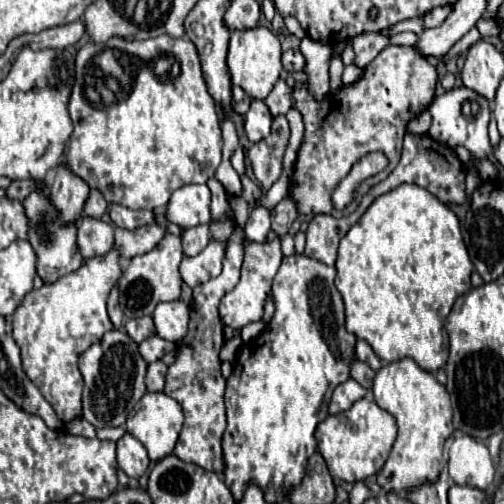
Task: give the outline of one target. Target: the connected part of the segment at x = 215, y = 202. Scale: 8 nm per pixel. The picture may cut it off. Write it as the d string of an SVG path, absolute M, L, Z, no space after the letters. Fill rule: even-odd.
M209 178L207 186L211 190L211 218L219 220L219 218L233 218L225 188L221 186L221 182L217 178Z

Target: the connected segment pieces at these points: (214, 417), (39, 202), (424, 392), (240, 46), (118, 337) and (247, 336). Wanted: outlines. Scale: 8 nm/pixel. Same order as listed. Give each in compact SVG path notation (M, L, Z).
M235 226L233 234L227 240L225 246L225 258L223 258L223 272L217 278L211 278L209 282L197 286L193 290L193 304L191 304L191 320L189 320L189 332L187 336L177 344L177 360L169 366L167 382L165 382L165 394L177 400L183 406L185 422L183 430L179 434L179 440L175 444L173 454L185 462L193 462L205 470L223 474L223 454L221 454L221 436L225 432L225 378L221 376L221 362L219 362L219 350L225 344L223 336L223 322L219 318L219 302L223 294L235 288L241 274L243 264L243 250L245 250L245 234L241 226Z
M33 190L25 200L23 208L27 210L27 218L31 222L31 234L29 244L33 246L37 254L37 274L43 278L43 282L55 282L57 278L77 270L83 264L83 256L79 254L75 234L77 234L77 222L65 224L61 220L59 210L55 210L51 198L43 190Z
M401 358L385 364L377 372L373 380L373 396L375 402L387 410L399 426L397 440L385 462L385 474L383 468L377 474L379 486L395 490L397 494L407 494L425 482L437 480L443 465L447 464L443 444L453 434L451 402L445 386L439 384L431 372L419 368L413 358Z
M251 28L251 30L231 32L227 68L231 74L231 82L235 86L241 86L251 98L259 98L259 100L267 98L267 94L273 90L283 70L279 38L269 28Z
M109 330L101 342L93 344L89 350L85 350L79 358L79 370L85 380L83 388L83 418L89 420L95 428L105 428L105 426L123 426L127 414L135 406L135 402L141 400L141 396L147 392L145 390L145 372L147 372L147 362L139 354L139 348L131 338L127 338L127 332L123 330Z
M253 322L253 324L247 324L243 330L241 330L241 340L243 342L249 342L253 336L257 336L261 330L265 328L265 322Z

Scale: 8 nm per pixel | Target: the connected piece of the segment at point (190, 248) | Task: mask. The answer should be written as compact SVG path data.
M203 224L203 226L193 226L193 228L187 228L183 230L183 254L185 256L195 256L199 254L211 240L209 236L209 226Z

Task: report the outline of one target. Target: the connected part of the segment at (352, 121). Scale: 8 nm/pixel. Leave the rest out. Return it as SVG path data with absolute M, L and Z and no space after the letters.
M387 46L369 66L365 66L363 76L357 82L341 86L323 100L315 100L309 94L305 72L287 72L285 82L291 88L293 106L301 112L305 124L305 136L297 150L289 186L289 196L297 202L299 214L335 214L331 194L349 174L353 164L371 152L383 152L389 158L387 168L369 178L363 192L357 192L357 198L339 212L339 216L349 216L359 206L363 194L397 166L411 116L419 116L435 96L437 70L419 56L413 46Z

